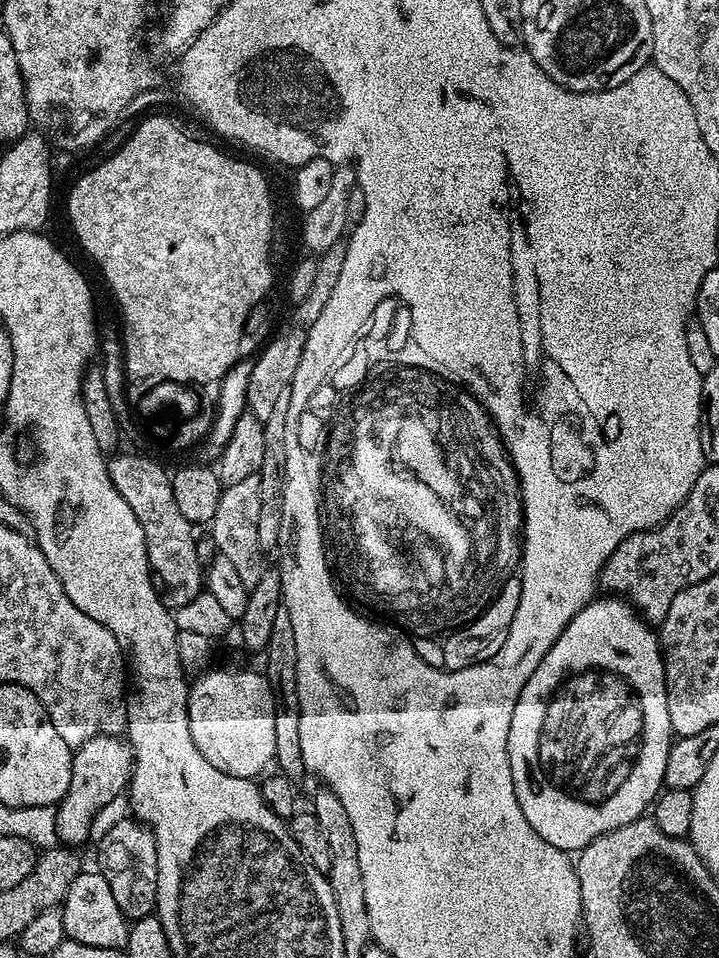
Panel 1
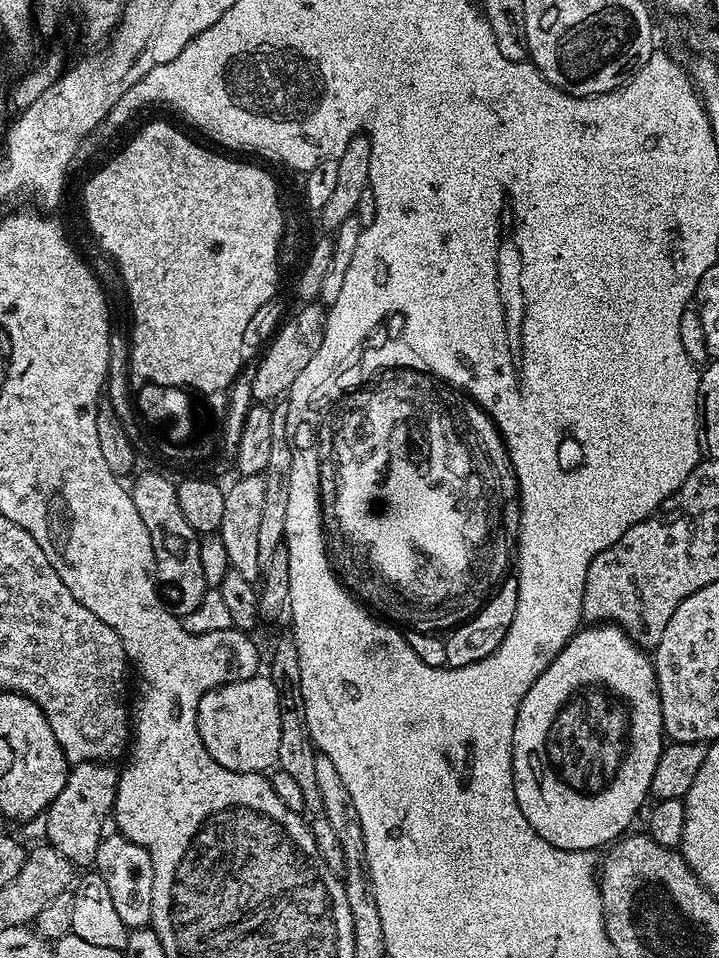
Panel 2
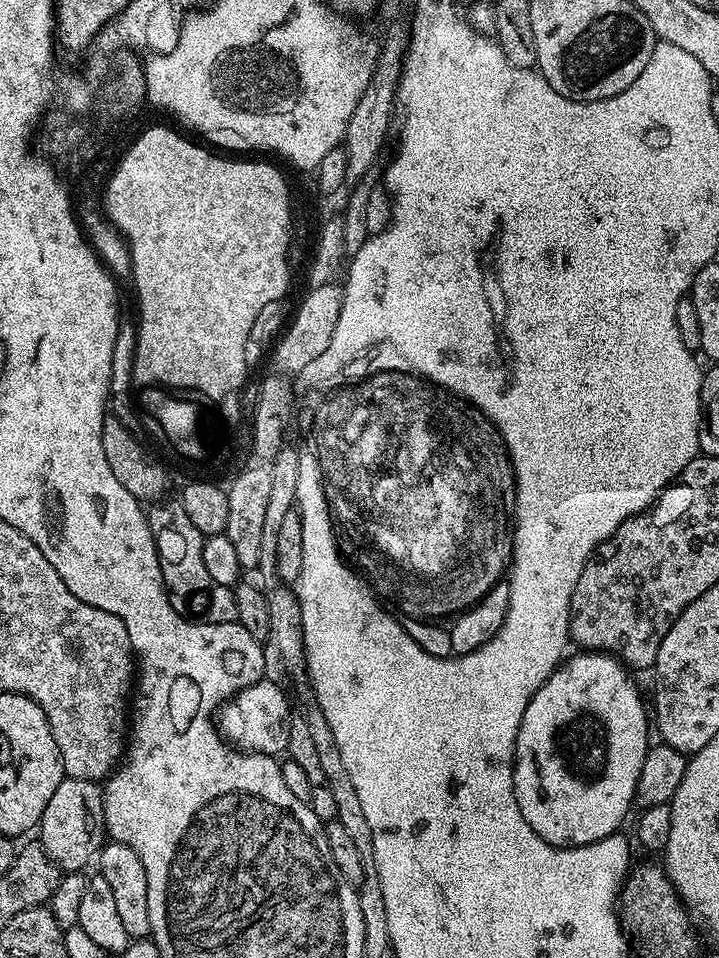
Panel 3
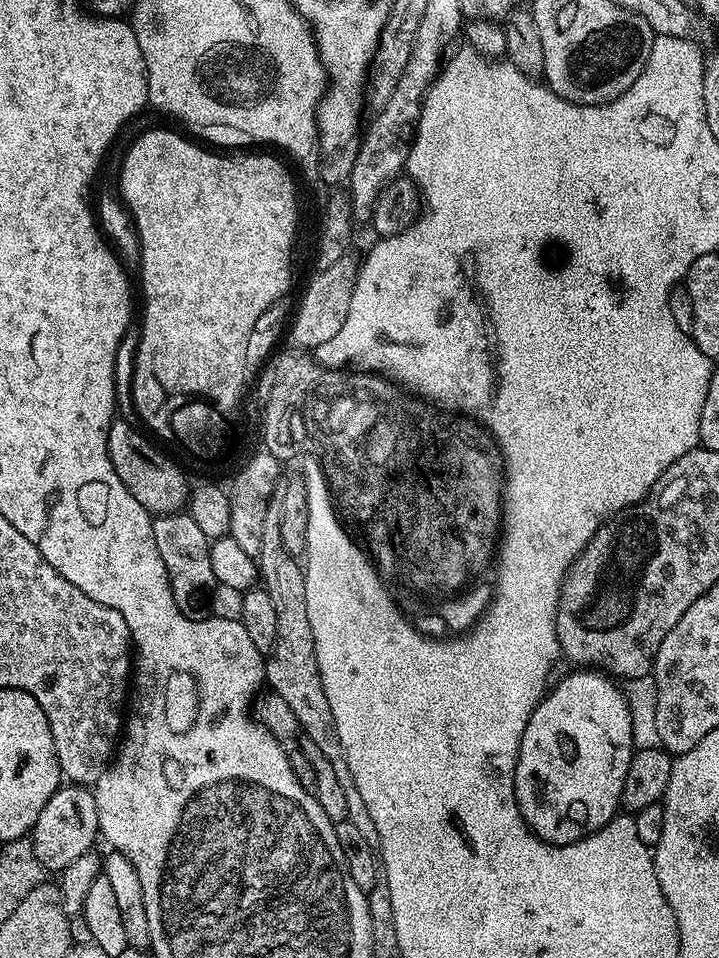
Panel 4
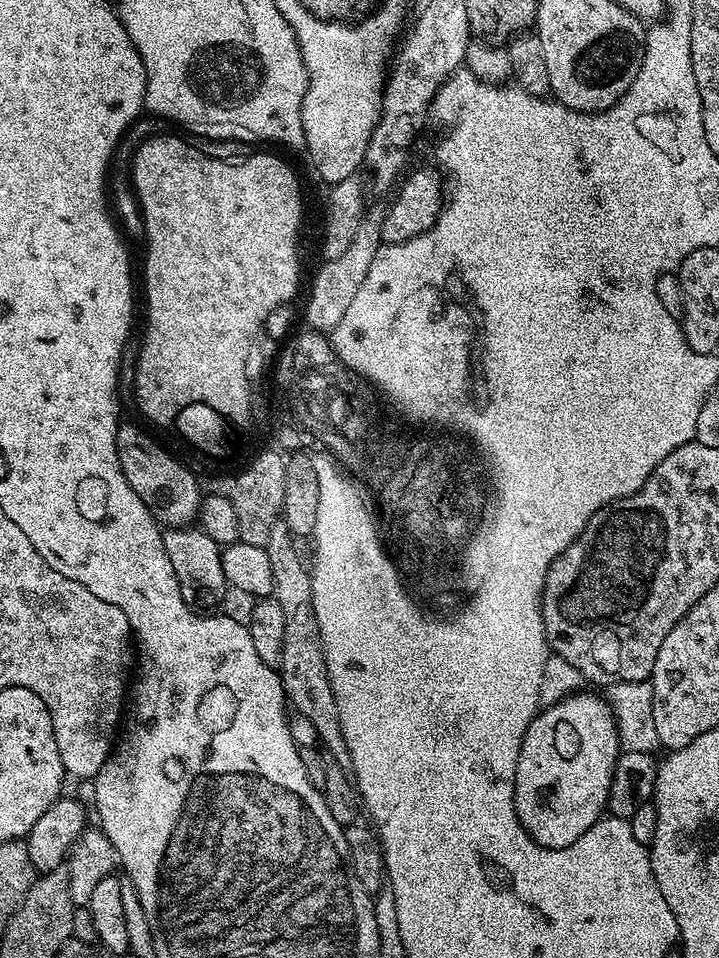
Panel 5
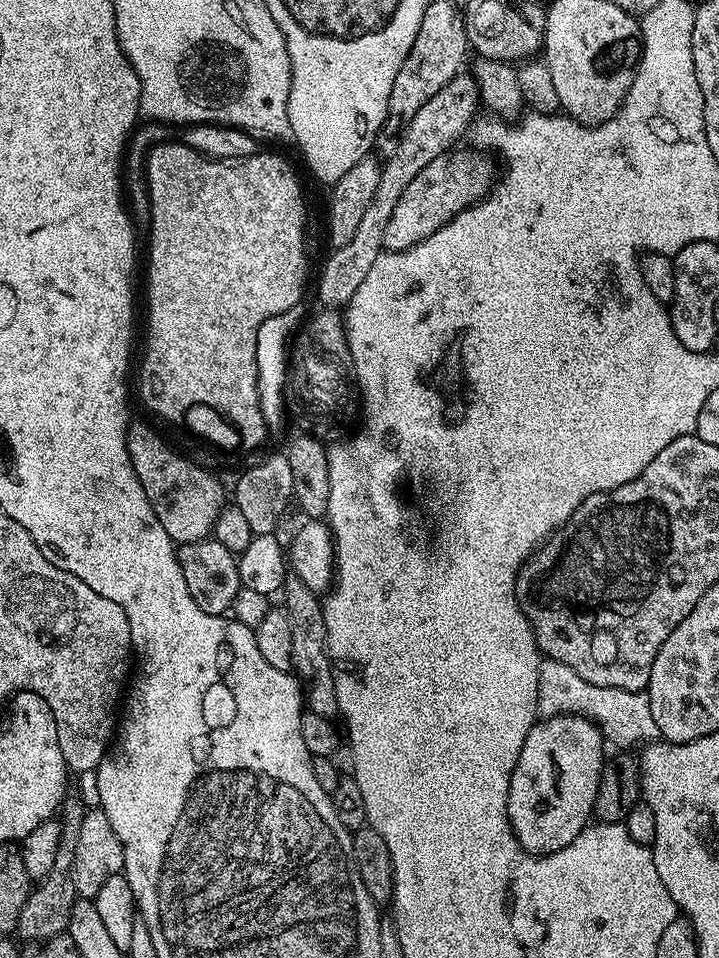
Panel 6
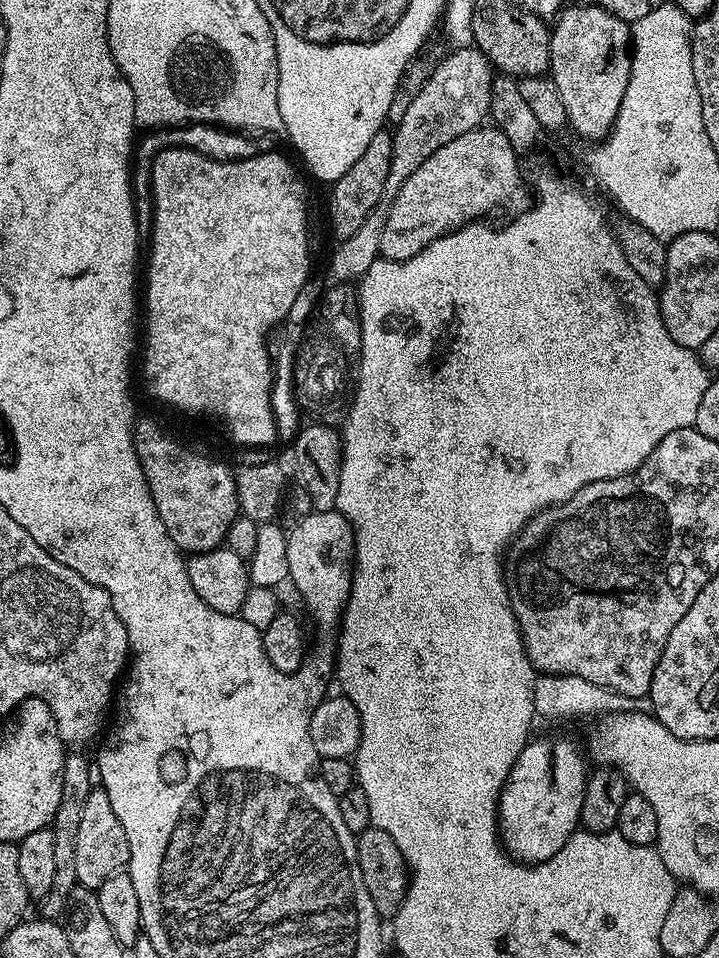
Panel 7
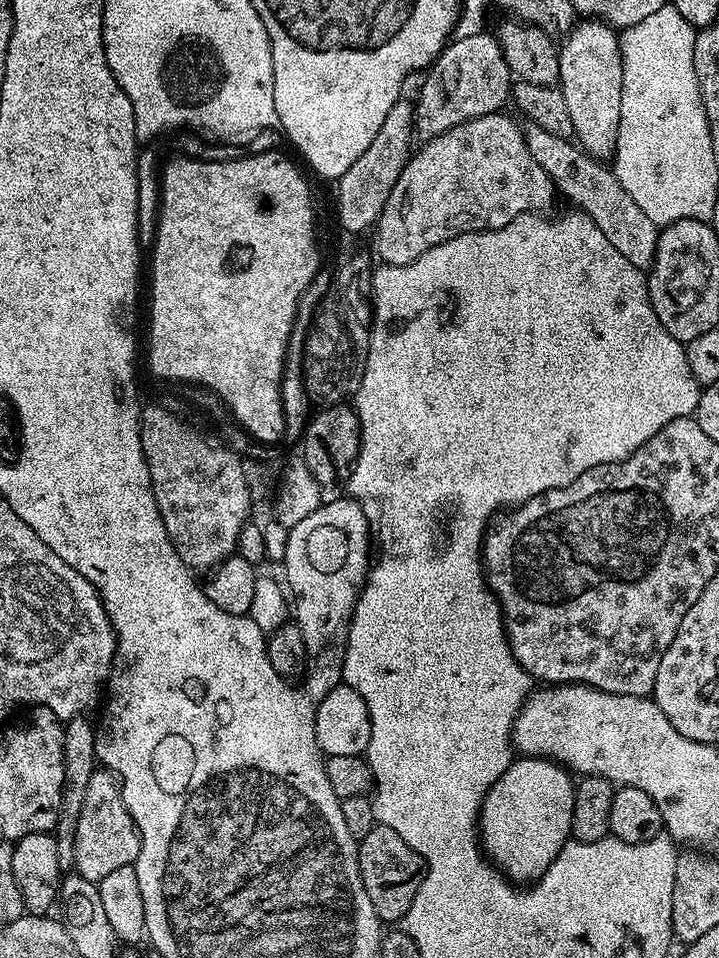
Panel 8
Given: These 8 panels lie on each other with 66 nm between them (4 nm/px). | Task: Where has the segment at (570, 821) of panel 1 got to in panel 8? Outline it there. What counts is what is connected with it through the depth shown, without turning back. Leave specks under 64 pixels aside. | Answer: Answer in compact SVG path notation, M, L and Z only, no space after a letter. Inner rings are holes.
M538 756L513 759L512 765L490 786L480 808L478 839L491 860L513 882L535 882L540 875L560 858L560 852L572 835L572 811L576 785L569 769L554 760L541 760Z

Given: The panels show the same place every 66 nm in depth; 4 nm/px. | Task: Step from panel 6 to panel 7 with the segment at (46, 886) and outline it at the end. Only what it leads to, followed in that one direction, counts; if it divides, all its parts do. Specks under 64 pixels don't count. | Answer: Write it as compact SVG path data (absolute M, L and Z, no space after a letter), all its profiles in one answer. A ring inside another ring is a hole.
M72 750L65 755L62 770L62 798L58 798L58 806L52 813L50 825L54 834L54 886L50 894L39 901L39 915L46 920L59 921L65 915L68 907L68 895L78 887L76 882L76 867L74 866L74 850L78 847L78 830L82 823L82 813L86 807L86 798L94 790L94 768L83 756L83 751Z

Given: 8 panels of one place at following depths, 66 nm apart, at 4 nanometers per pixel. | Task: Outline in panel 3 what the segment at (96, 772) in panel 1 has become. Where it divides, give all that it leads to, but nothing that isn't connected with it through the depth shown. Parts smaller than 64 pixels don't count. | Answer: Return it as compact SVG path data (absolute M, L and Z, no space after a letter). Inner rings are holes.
M65 779L54 790L38 825L38 842L46 854L58 865L61 873L80 872L88 863L93 863L106 840L104 827L104 793L95 780Z

